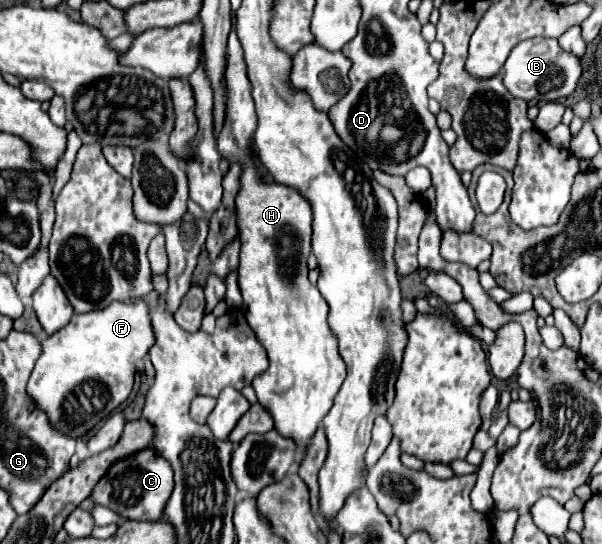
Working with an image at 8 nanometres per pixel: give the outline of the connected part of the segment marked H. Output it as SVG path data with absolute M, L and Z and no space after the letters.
M234 30L228 38L226 72L228 110L218 136L218 152L244 166L240 178L242 188L236 196L238 232L242 240L238 284L244 298L246 320L264 344L270 360L268 370L252 382L252 388L256 390L258 402L274 418L274 428L296 442L300 462L310 446L312 434L316 434L324 414L332 408L334 396L346 378L346 366L328 326L328 304L320 296L320 290L308 280L308 256L312 254L310 204L292 188L262 182L260 170L256 162L252 162L254 158L248 148L256 130L256 112L242 60L242 46Z

